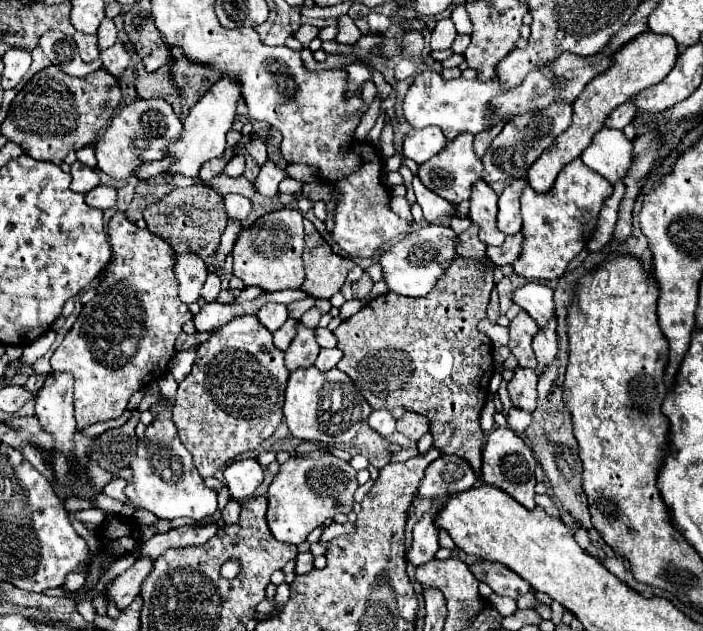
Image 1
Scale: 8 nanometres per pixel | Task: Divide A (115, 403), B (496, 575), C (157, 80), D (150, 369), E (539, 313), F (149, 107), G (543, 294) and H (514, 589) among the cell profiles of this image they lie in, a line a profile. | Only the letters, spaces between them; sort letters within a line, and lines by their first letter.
A D
B H
C
E G
F

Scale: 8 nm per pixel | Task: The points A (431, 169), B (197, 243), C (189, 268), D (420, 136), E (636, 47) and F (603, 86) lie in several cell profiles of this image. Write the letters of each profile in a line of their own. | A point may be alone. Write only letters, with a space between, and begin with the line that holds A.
A
B
C
D
E F

